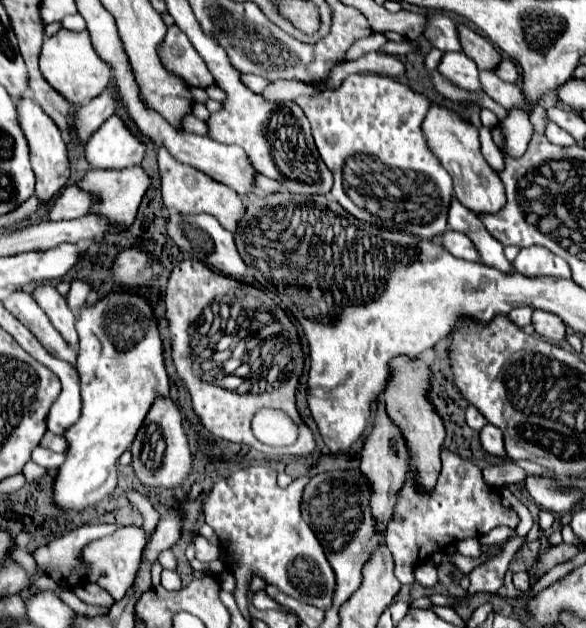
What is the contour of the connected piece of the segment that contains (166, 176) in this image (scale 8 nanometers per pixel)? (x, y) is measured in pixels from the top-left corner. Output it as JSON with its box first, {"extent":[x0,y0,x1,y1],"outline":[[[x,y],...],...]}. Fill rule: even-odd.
{"extent":[159,147,245,231],"outline":[[[159,147],[159,173],[161,173],[161,191],[163,191],[163,205],[167,209],[175,209],[183,215],[199,215],[199,213],[209,213],[213,215],[227,231],[235,231],[243,213],[245,205],[231,191],[229,187],[223,187],[221,183],[215,183],[211,177],[205,173],[179,163],[175,157],[165,147]]]}

